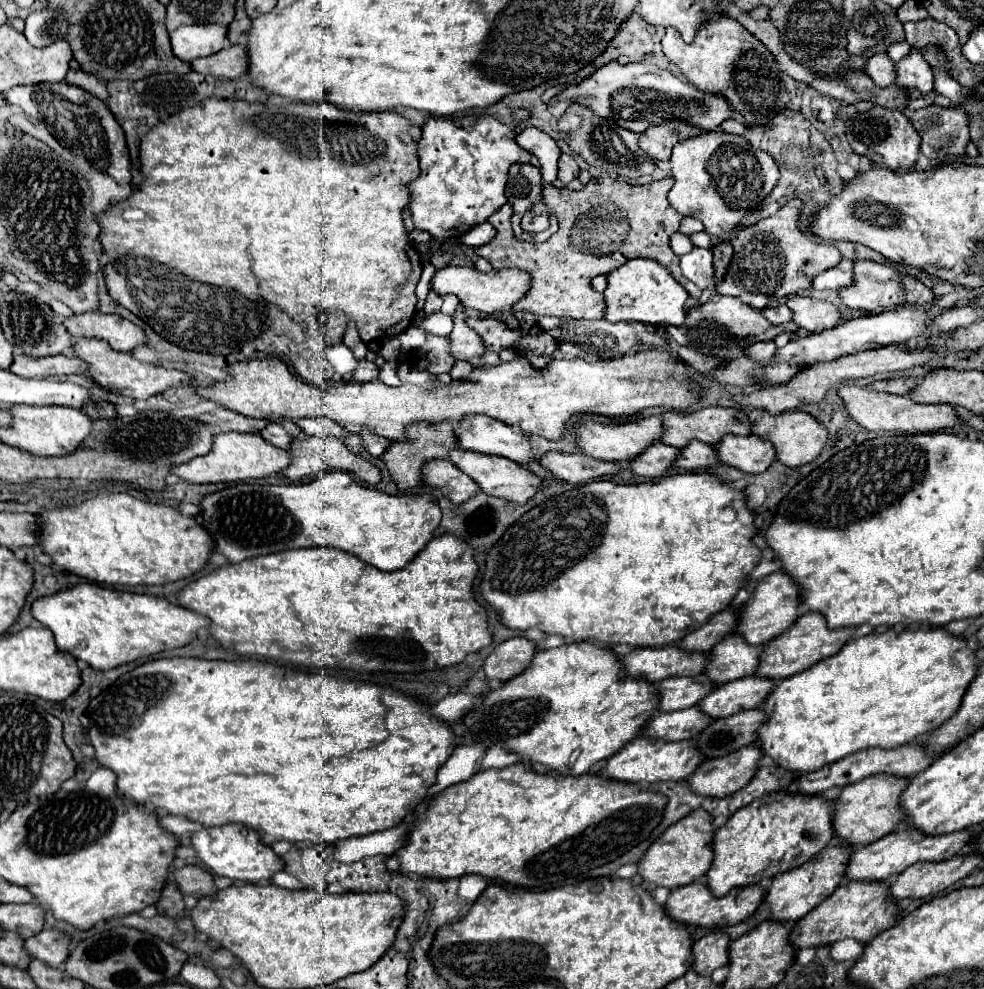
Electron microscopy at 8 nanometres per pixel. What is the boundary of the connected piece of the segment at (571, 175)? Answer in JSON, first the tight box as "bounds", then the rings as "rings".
{"bounds":[557,154,579,186],"rings":[[[561,154],[561,158],[559,158],[559,172],[557,172],[559,184],[567,186],[571,180],[577,178],[577,174],[579,174],[577,160],[573,156],[569,156],[569,154]]]}

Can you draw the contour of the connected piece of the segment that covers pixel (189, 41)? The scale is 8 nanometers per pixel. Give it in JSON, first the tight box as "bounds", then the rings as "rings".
{"bounds":[171,24,227,62],"rings":[[[195,24],[179,26],[171,32],[171,46],[179,60],[193,62],[201,56],[211,56],[227,44],[227,26],[223,24]]]}

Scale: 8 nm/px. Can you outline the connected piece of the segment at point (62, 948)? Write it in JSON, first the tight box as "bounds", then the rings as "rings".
{"bounds":[25,928,69,968],"rings":[[[45,928],[43,932],[25,940],[25,948],[33,958],[47,962],[49,966],[61,968],[69,954],[69,936],[55,928]]]}

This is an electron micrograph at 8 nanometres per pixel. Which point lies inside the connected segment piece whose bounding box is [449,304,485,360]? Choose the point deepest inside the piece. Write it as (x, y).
(465, 343)

